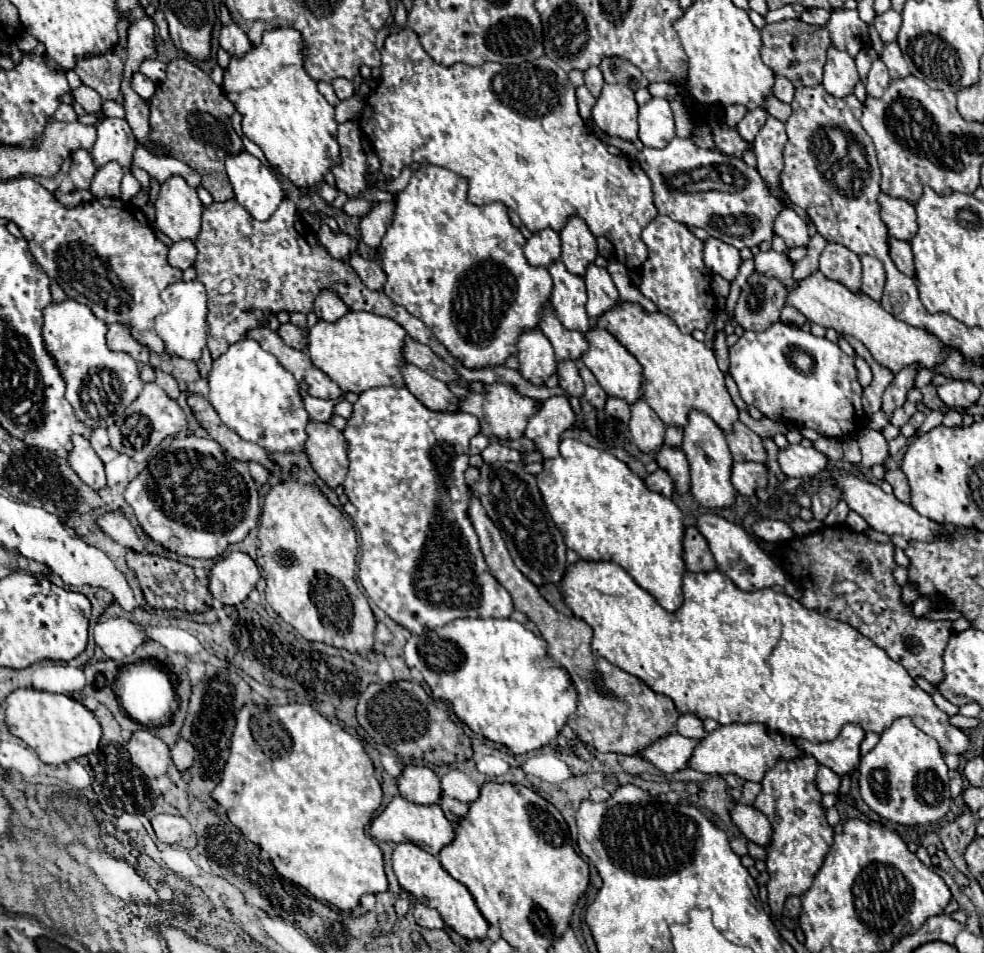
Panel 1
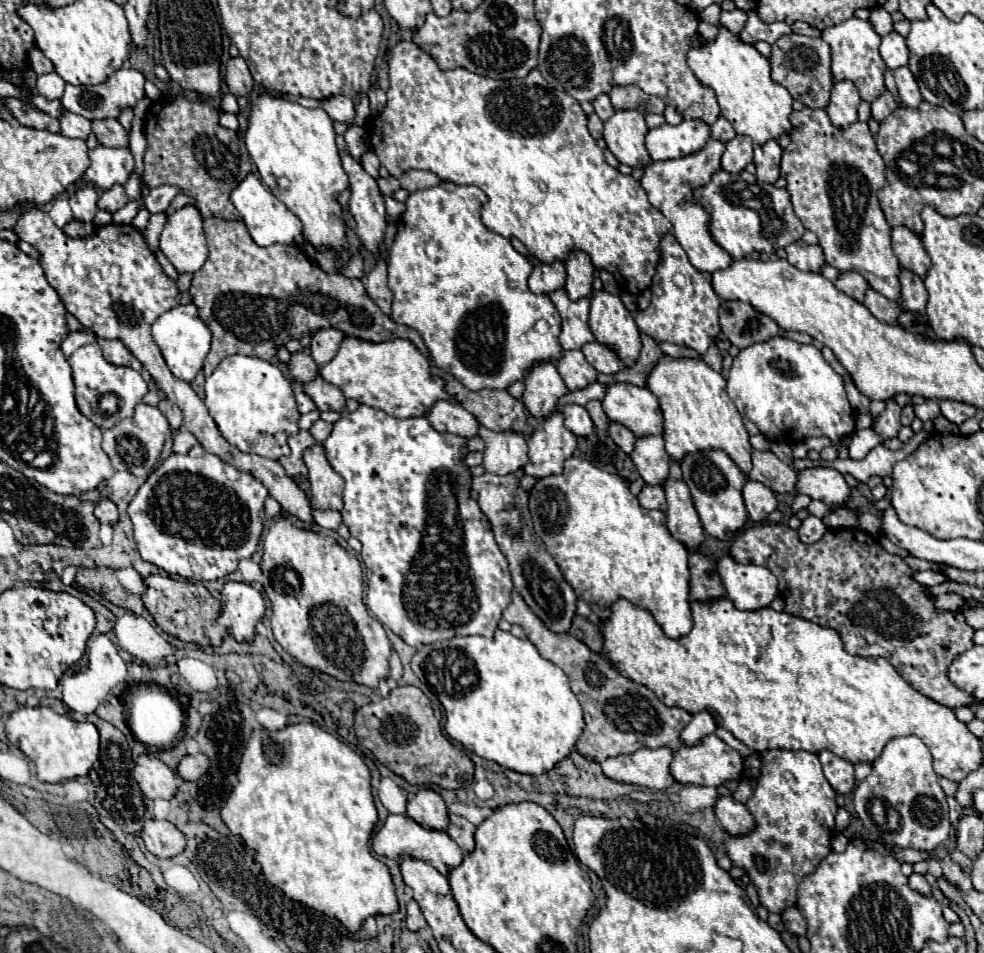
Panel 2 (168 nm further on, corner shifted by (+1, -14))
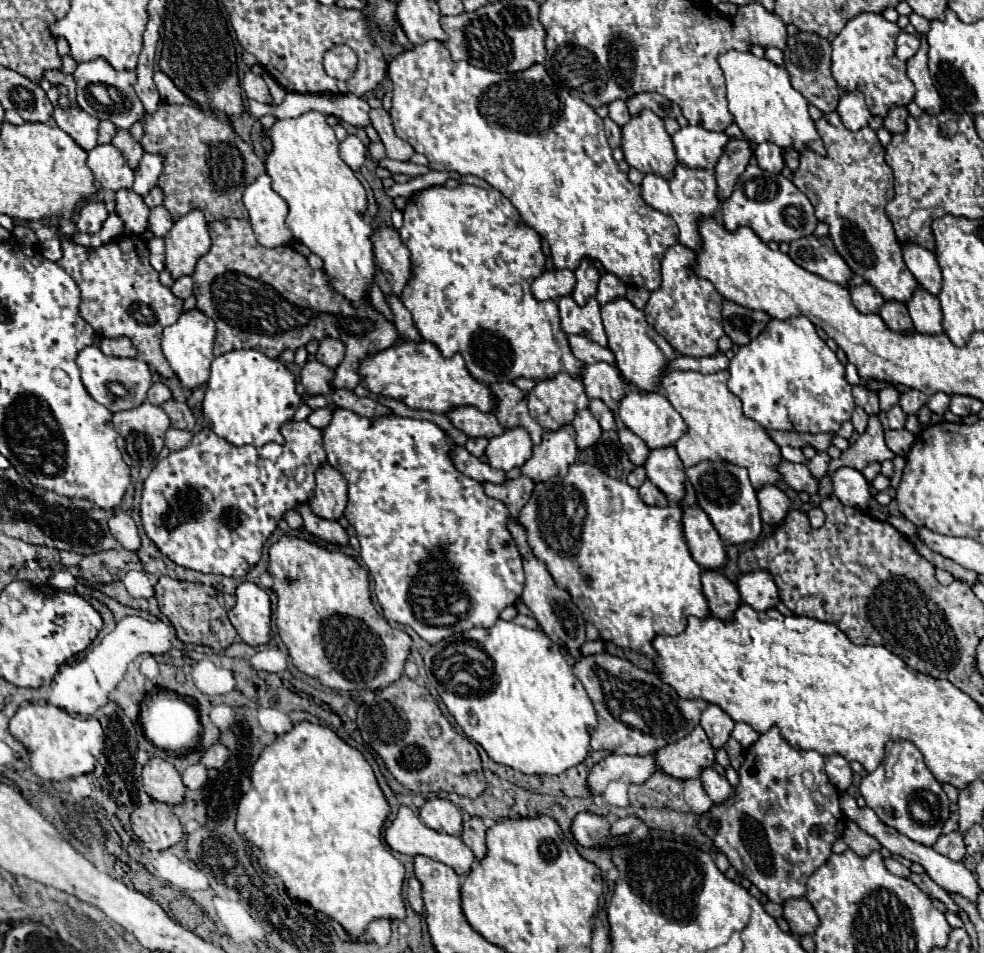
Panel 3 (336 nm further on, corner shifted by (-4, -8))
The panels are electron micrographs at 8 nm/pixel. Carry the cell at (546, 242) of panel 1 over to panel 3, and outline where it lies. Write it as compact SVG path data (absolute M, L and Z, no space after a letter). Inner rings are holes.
M551 270L543 272L531 286L533 296L541 302L559 300L569 296L575 288L575 274L571 270Z

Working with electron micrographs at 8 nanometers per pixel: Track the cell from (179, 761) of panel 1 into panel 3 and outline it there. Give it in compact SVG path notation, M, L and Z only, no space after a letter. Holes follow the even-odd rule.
M217 742L215 746L211 746L209 750L203 752L201 762L205 764L205 768L221 768L227 762L229 756L231 756L231 750L227 746L223 746L223 744Z

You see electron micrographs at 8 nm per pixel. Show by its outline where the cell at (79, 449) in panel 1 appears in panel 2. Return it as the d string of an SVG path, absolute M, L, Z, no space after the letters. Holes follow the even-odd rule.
M98 498L94 504L94 514L100 522L116 522L118 520L118 510L116 504L108 498Z

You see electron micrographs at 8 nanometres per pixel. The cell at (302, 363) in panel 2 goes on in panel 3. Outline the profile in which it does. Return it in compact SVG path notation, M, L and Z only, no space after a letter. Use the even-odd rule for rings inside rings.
M309 360L301 370L301 384L305 386L307 394L311 394L311 396L323 394L325 398L329 398L333 376L335 376L335 372L331 368L327 368L325 364L321 364L317 360Z

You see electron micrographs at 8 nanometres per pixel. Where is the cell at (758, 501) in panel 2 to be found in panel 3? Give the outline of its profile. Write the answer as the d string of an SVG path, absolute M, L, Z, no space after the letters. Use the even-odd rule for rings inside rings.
M767 484L757 492L757 498L761 504L761 520L769 526L779 526L785 520L791 506L785 492L779 490L777 486Z

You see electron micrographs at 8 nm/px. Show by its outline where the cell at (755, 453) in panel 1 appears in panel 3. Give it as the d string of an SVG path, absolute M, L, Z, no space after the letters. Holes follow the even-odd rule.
M783 462L779 464L779 472L783 480L797 492L807 492L815 496L819 492L819 480L811 476L809 468L805 464L793 464L793 462Z

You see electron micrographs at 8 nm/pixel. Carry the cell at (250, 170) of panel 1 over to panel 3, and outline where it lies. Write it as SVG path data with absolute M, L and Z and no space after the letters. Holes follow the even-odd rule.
M267 174L259 176L251 186L247 186L243 204L261 246L275 248L293 242L291 232L285 228L287 202L271 188L271 178Z

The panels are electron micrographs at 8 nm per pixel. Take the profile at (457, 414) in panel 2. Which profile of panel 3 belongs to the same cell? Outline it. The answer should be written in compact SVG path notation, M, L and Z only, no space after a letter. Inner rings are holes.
M463 406L463 408L455 408L451 412L447 412L449 420L453 422L455 428L459 428L461 432L465 432L467 436L483 436L483 438L493 438L503 434L503 426L499 424L495 414L487 414L487 412L479 412L473 406Z

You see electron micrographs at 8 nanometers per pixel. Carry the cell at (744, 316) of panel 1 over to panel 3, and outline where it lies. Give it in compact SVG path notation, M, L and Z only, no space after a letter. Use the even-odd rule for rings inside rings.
M727 300L723 302L723 330L739 346L755 340L755 336L763 332L769 320L771 316L765 312L749 310Z

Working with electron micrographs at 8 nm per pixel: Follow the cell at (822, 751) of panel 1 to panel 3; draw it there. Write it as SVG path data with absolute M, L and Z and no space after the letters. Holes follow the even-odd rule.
M833 754L833 756L825 758L825 770L827 770L827 776L829 776L831 784L839 792L845 792L847 786L851 784L851 780L853 780L853 772L849 768L849 762L843 756Z

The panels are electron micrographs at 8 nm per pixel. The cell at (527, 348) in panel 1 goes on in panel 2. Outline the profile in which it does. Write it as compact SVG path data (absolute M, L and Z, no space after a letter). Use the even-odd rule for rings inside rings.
M552 362L534 364L524 378L522 402L532 416L550 416L558 398L568 392Z

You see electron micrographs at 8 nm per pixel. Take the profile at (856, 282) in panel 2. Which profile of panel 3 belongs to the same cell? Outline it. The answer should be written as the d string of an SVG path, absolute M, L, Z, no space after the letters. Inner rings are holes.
M871 284L853 286L851 288L851 298L853 298L855 308L863 314L877 314L879 308L885 304L883 296Z

